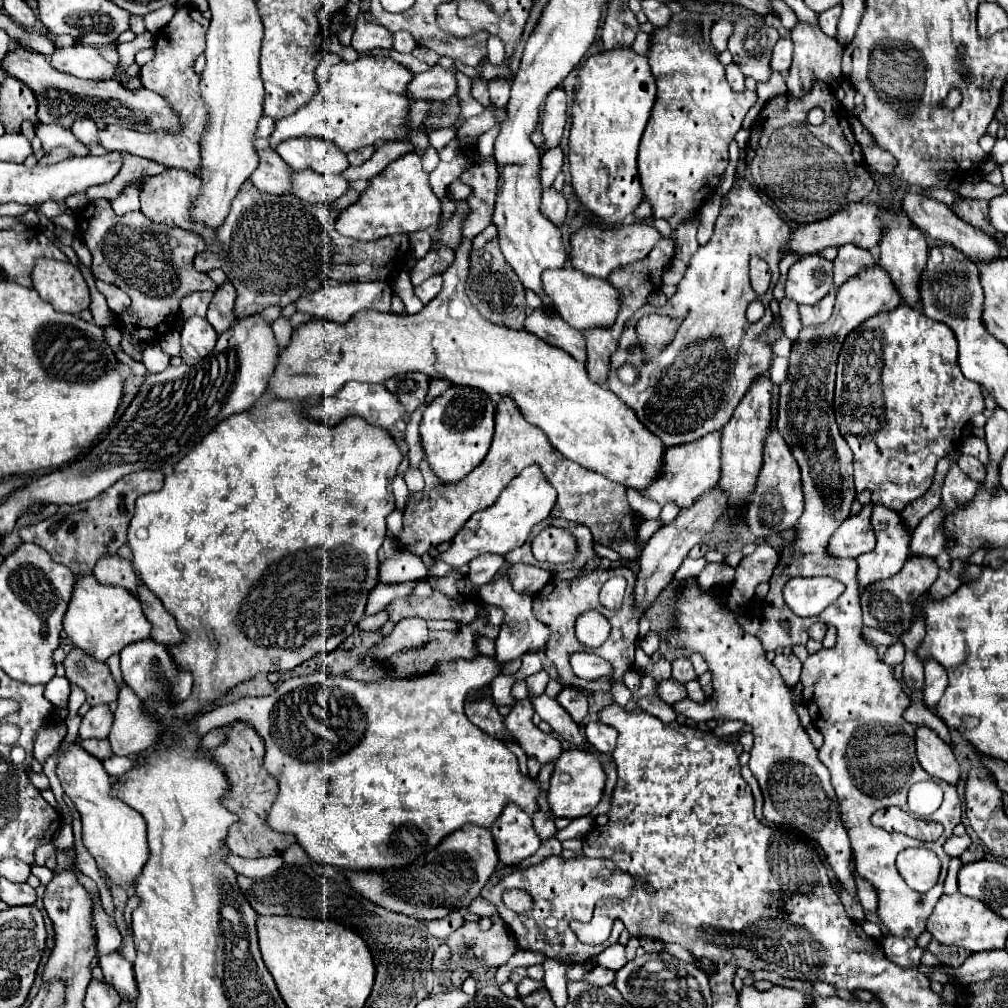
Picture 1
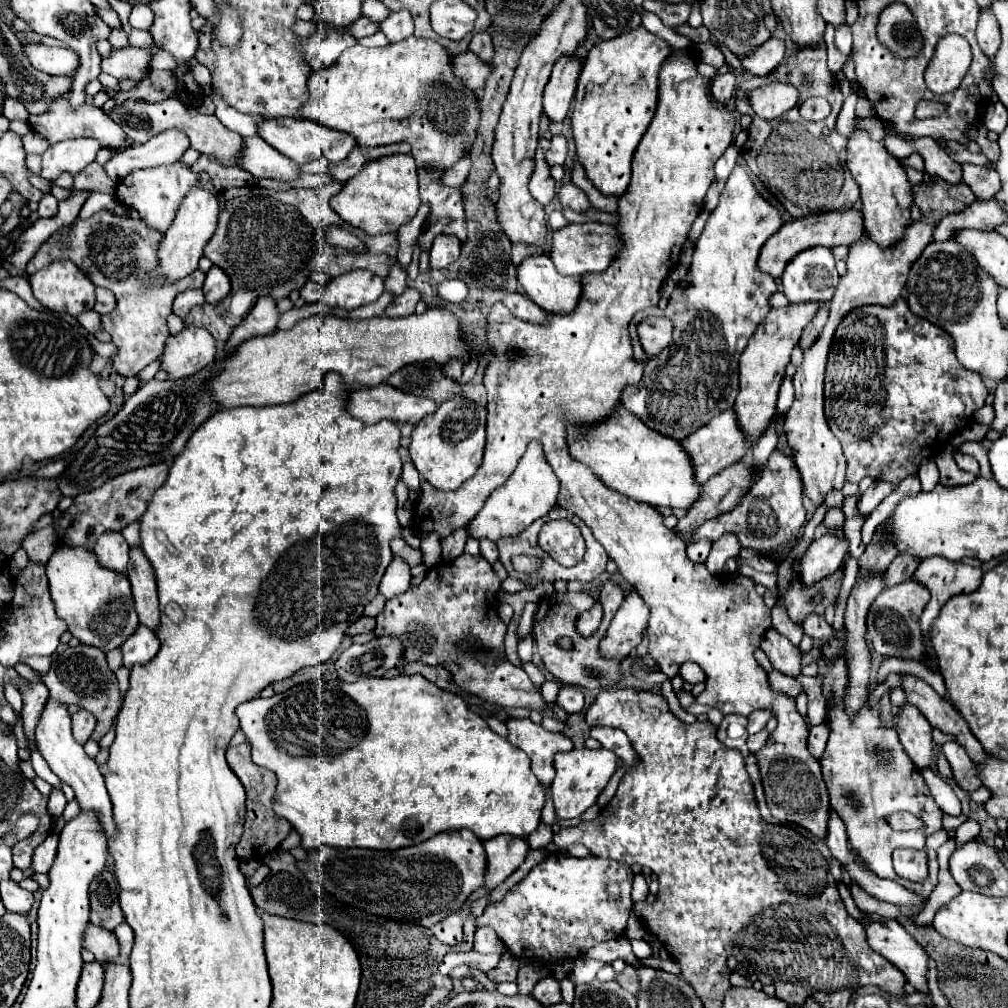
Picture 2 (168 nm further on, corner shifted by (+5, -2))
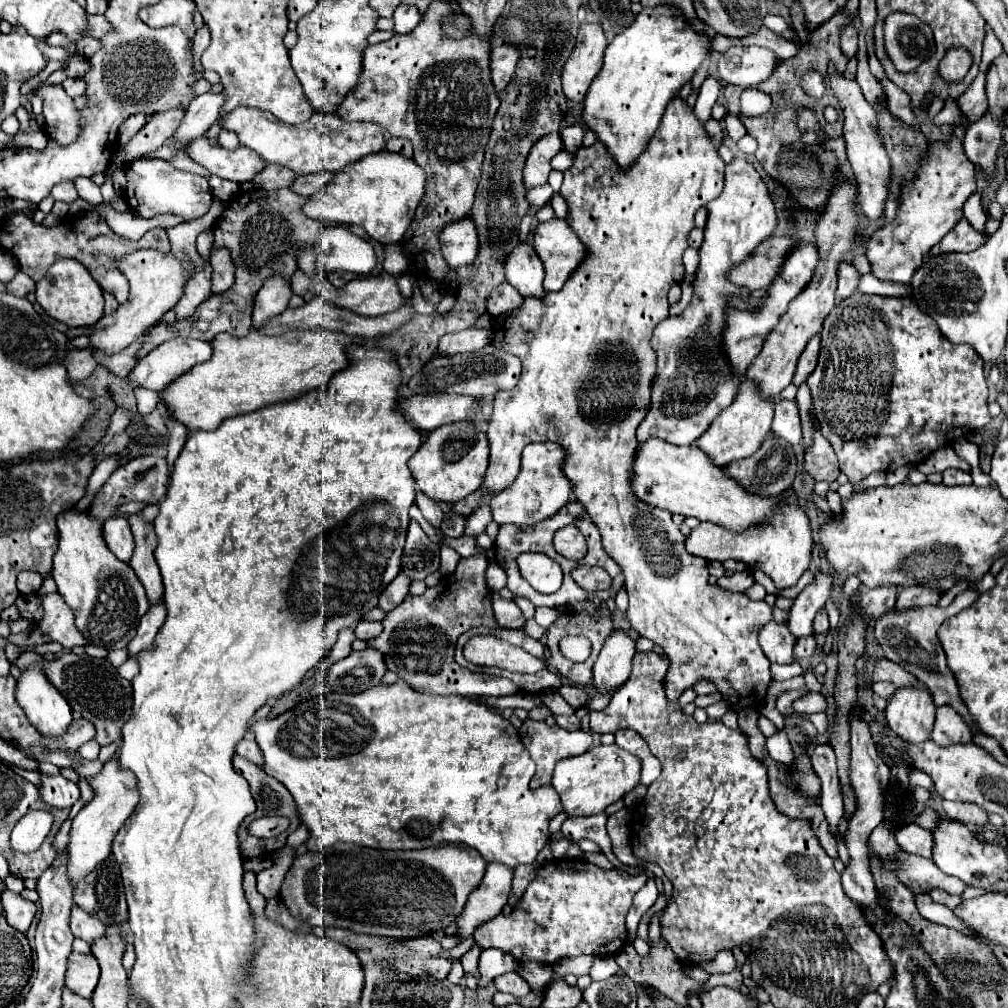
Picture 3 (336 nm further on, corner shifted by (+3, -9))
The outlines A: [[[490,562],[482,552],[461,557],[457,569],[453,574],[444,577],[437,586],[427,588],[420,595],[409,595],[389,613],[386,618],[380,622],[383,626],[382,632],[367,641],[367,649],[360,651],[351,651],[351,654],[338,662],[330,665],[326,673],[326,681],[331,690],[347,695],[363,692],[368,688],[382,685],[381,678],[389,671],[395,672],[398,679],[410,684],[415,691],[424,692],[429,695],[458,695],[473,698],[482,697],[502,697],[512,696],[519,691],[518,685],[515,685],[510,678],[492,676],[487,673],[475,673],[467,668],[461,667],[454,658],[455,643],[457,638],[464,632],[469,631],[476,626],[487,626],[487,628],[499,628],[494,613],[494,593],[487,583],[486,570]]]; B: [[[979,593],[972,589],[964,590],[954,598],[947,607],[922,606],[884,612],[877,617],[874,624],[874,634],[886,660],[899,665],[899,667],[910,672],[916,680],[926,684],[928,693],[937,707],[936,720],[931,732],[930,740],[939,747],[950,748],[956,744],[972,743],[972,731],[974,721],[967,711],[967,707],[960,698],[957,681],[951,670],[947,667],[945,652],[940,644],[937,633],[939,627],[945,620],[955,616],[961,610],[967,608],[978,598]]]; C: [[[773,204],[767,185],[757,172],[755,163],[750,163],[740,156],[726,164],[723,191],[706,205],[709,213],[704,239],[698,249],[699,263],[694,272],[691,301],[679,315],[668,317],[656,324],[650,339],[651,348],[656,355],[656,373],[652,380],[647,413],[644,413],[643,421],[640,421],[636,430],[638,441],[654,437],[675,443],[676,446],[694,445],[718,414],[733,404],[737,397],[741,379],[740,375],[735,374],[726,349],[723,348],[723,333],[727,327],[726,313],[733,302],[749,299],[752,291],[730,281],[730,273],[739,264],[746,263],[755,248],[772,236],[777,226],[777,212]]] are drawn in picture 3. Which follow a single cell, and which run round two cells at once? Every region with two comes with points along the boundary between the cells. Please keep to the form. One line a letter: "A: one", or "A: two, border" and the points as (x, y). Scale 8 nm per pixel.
A: two, border (368, 647), (374, 647), (382, 654), (388, 669)
B: two, border (938, 706), (949, 704), (971, 724)
C: one

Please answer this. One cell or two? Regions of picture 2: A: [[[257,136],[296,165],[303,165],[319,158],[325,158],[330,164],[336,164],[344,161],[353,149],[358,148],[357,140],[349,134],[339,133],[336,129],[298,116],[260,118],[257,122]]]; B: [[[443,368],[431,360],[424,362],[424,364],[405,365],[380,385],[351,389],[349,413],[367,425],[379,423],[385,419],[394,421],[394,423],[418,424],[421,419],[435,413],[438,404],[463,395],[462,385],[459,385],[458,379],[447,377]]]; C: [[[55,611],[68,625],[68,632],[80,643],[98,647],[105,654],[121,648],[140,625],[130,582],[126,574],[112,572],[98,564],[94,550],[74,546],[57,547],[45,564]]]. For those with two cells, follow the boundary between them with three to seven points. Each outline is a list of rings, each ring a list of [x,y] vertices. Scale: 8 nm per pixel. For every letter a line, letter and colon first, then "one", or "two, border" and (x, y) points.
A: one
B: two, border (386, 381), (405, 392), (430, 397), (437, 404)
C: one

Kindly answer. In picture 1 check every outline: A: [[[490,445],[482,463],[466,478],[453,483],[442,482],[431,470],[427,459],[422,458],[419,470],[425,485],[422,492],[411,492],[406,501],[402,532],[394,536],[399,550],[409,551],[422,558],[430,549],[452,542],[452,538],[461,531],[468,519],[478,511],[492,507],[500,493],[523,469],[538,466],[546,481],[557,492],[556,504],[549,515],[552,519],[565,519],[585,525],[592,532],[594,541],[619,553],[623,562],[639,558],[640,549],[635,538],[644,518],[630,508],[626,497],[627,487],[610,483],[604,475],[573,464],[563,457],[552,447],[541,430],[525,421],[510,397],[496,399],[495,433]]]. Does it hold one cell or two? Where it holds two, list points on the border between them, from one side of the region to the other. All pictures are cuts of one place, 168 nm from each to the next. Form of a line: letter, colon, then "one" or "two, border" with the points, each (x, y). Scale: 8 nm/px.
A: one

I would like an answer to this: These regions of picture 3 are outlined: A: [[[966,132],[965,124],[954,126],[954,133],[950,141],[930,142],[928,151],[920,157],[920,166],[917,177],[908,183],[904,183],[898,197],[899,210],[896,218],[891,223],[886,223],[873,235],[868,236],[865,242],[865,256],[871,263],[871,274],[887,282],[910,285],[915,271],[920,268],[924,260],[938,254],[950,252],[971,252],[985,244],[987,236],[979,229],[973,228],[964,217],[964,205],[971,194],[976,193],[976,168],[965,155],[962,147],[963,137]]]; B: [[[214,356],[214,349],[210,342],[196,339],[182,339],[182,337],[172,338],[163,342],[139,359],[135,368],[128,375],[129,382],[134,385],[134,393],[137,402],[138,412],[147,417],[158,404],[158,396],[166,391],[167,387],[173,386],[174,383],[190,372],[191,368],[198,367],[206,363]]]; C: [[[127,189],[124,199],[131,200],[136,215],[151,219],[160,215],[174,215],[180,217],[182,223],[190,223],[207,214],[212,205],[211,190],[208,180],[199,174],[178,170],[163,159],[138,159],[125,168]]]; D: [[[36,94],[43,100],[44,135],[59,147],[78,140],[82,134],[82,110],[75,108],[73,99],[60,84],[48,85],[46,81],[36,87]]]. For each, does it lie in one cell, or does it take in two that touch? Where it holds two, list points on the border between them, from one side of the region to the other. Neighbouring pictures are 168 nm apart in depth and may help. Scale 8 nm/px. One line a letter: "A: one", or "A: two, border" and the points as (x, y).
A: two, border (963, 216), (930, 249), (930, 254)
B: two, border (134, 386), (142, 385), (149, 387), (158, 394)
C: one
D: one

